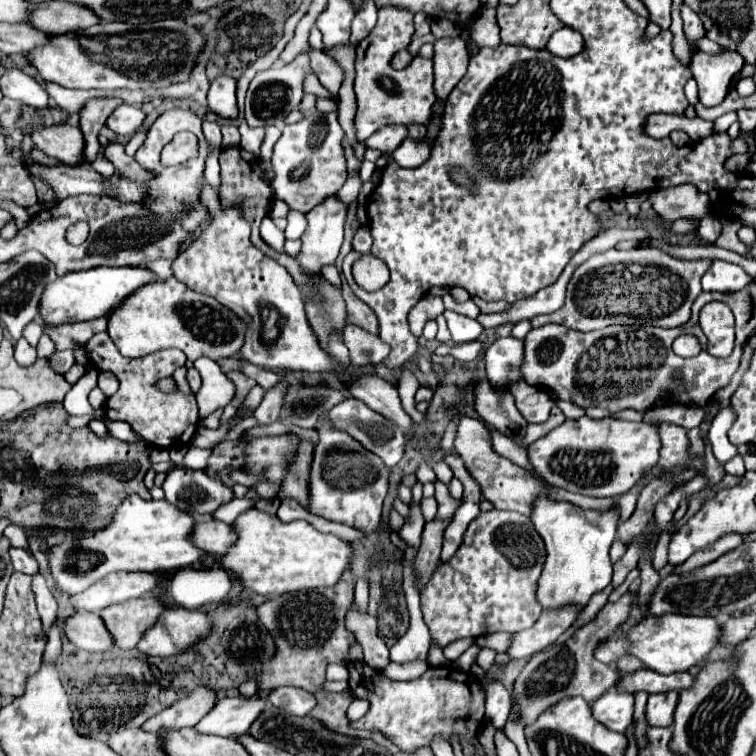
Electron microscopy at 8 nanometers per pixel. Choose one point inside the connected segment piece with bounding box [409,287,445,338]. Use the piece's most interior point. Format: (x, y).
(431, 306)

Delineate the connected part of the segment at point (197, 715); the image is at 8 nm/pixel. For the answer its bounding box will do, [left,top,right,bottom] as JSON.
[141,688,217,736]

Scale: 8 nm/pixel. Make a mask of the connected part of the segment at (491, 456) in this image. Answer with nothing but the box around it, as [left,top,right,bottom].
[455,416,619,514]

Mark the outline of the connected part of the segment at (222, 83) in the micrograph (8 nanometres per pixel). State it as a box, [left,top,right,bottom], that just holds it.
[207,76,237,120]

